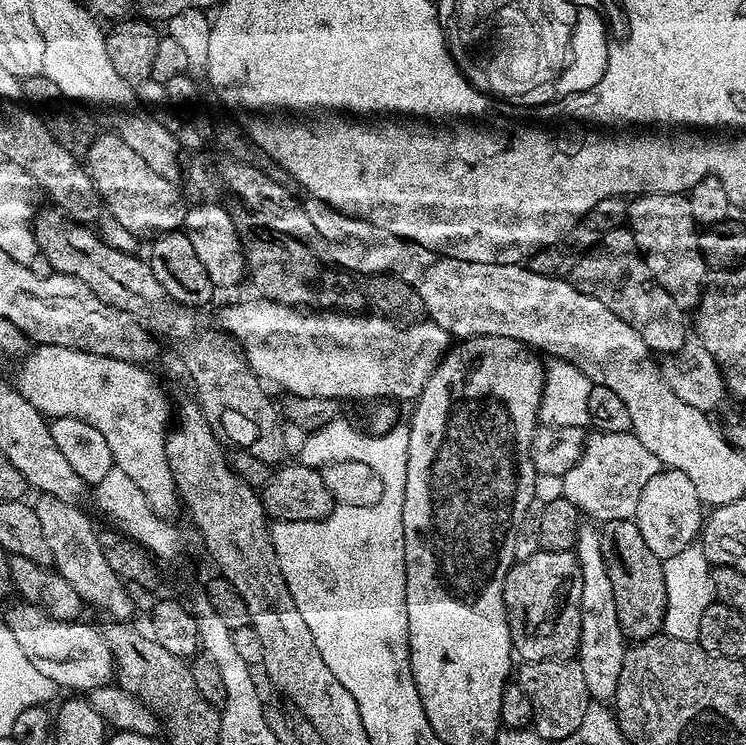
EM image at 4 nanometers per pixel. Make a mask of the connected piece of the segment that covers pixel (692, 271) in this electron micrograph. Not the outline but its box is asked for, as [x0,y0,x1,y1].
[627,192,710,310]

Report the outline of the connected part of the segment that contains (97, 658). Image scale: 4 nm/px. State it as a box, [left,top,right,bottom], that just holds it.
[6,602,114,694]

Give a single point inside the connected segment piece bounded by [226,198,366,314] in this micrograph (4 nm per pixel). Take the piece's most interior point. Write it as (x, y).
(284, 270)

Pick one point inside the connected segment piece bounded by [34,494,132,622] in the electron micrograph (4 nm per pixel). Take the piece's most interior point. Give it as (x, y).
(77, 554)

